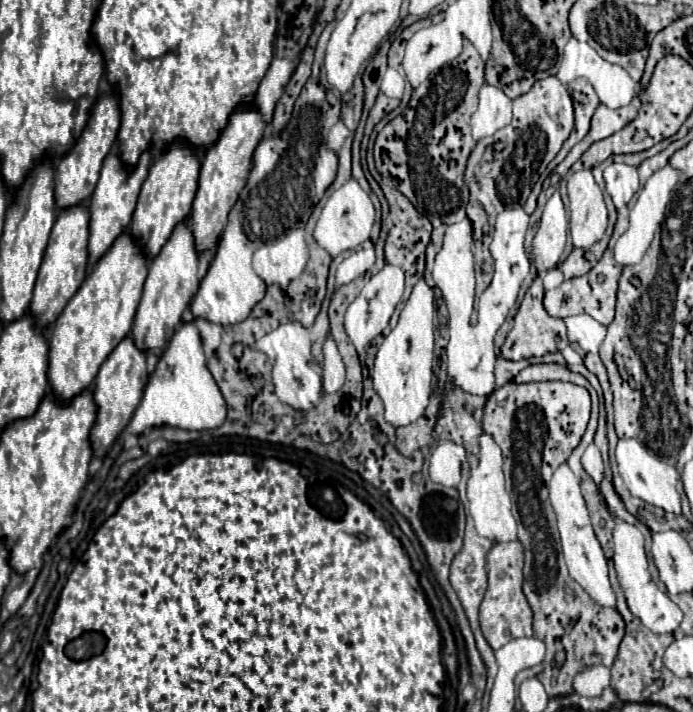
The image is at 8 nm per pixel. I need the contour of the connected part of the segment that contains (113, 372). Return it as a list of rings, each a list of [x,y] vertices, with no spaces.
[[[125,336],[117,348],[107,356],[107,360],[101,364],[99,368],[99,374],[95,376],[93,380],[93,396],[95,396],[95,404],[99,406],[97,410],[97,422],[91,430],[91,444],[93,444],[93,450],[95,450],[95,456],[103,456],[105,450],[111,446],[111,442],[115,442],[115,438],[119,436],[119,432],[129,424],[141,396],[143,396],[143,388],[145,388],[145,380],[147,380],[147,352],[137,348],[133,338],[131,336]]]

